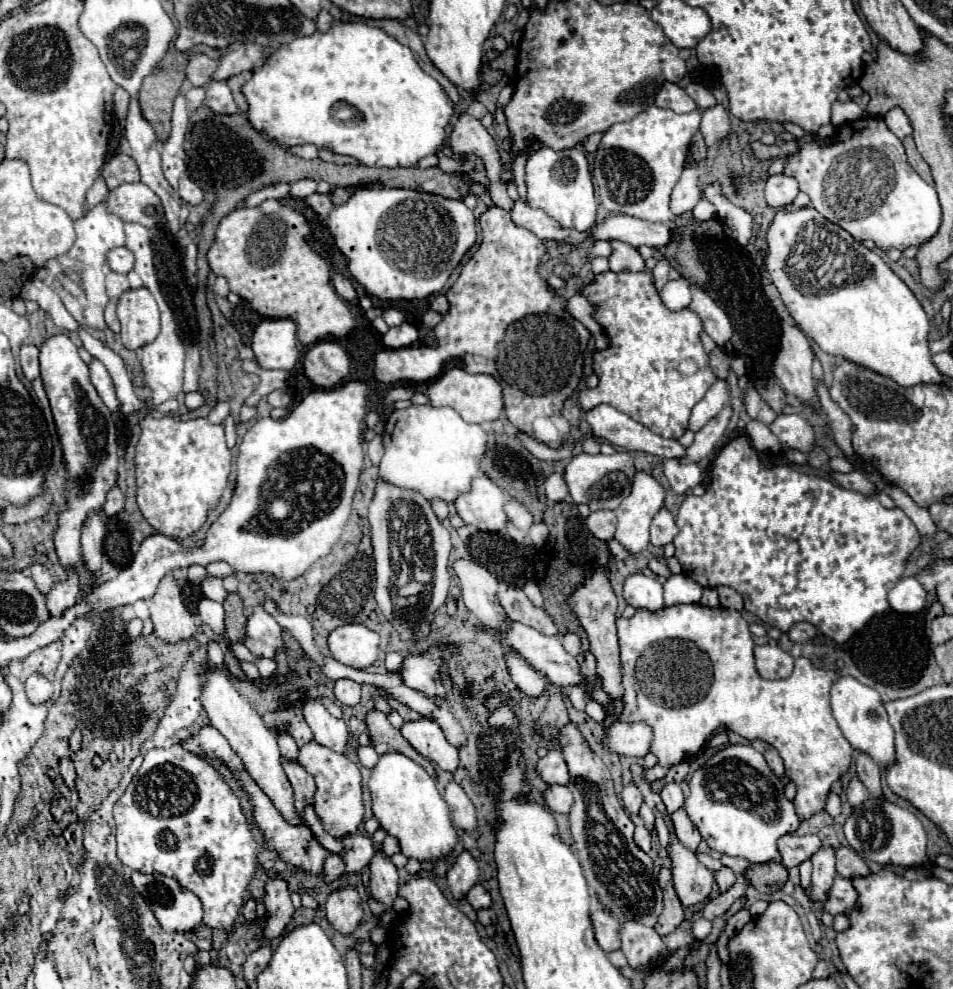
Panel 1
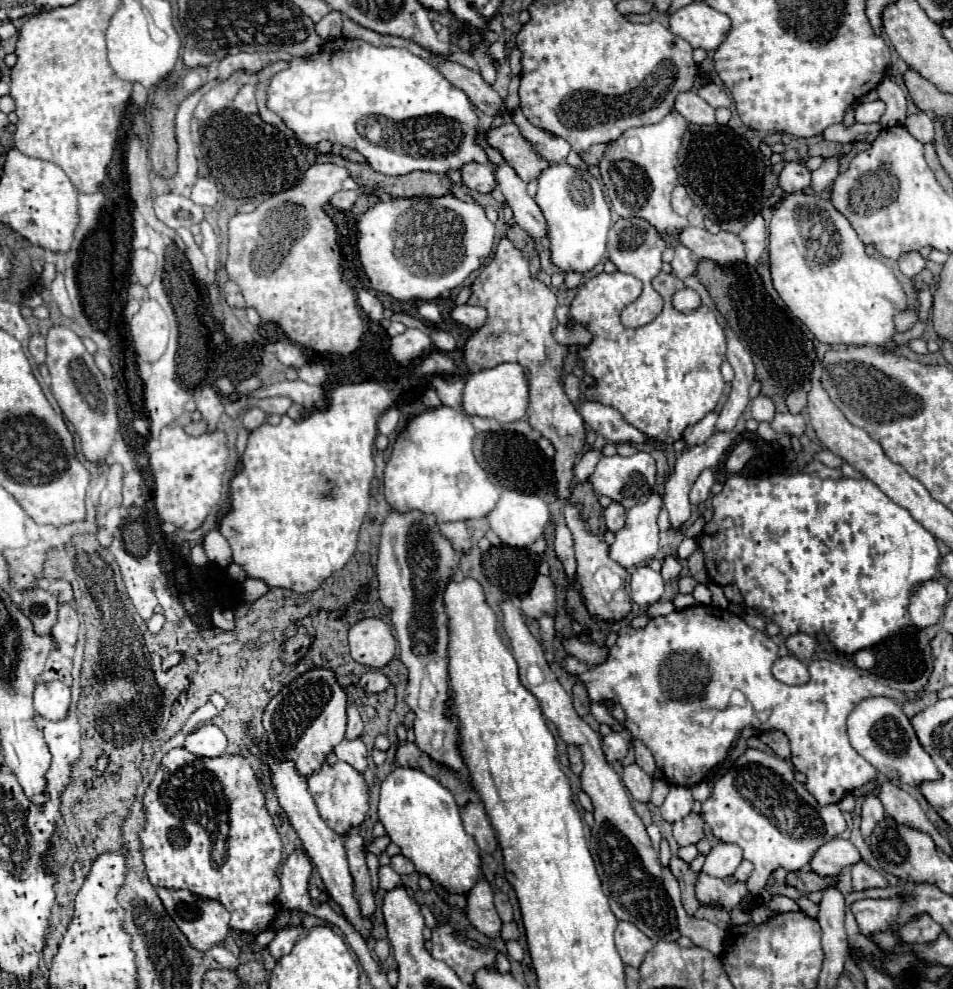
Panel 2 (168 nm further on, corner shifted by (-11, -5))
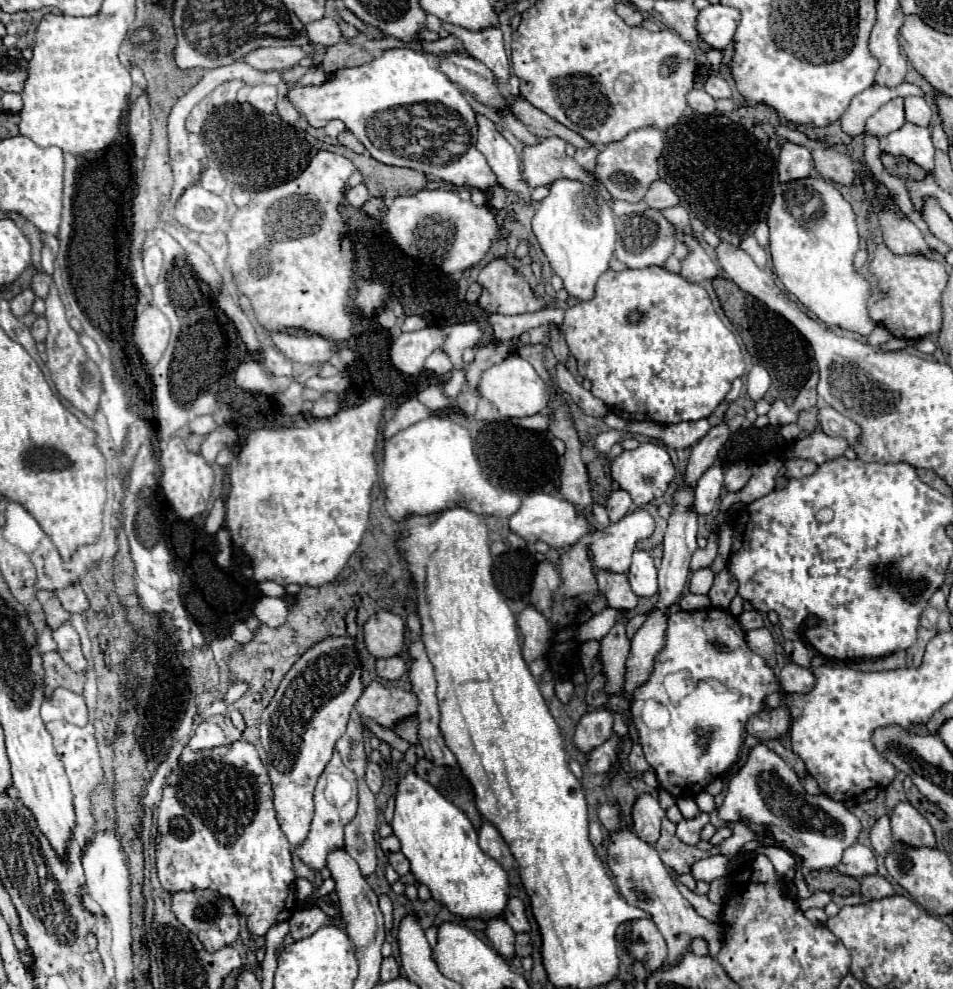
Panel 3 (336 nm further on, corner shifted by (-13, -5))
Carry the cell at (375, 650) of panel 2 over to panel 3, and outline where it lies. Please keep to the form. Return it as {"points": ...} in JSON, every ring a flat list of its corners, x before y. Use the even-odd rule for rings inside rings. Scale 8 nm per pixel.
{"points":[[380,611,364,623,364,645,374,659,396,657,404,649,404,641,406,625,398,615]]}

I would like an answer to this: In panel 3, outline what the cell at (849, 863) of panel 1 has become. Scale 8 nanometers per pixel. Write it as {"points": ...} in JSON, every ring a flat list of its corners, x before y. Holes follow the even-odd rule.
{"points":[[866,875,860,879,860,893,864,897,864,901,872,901,872,899,882,899,894,893,892,885,880,877,880,875]]}

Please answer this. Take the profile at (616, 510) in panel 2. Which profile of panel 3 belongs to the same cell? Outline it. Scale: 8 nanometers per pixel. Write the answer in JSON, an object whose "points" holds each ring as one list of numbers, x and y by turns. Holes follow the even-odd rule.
{"points":[[622,489,614,491,606,503,606,511,608,511,608,517,610,521,620,521,628,511,632,509,632,501,630,501,630,495]]}

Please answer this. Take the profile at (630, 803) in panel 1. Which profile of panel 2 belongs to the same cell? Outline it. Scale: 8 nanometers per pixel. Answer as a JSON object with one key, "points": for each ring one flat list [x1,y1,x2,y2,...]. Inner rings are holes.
{"points":[[636,763,624,767,622,771,622,781,628,787,628,791,632,793,632,797,636,801,650,801,650,791,652,791,652,777,648,777,648,773,644,773]]}

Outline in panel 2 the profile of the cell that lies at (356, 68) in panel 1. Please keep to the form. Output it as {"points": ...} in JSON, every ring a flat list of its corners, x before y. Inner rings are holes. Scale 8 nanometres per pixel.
{"points":[[334,39,324,43,322,53,312,59,292,59,286,71,274,75,268,87,268,107,276,111,284,123,296,133,296,137,314,147,322,139,332,143,346,145,350,149,360,151,370,167,384,175,404,175,412,171,432,171,432,173,448,173,460,171,468,163,488,163,486,151,478,139,478,115,466,93,454,87,430,61,410,53,404,47,374,47,366,41,358,39],[440,119,452,119,452,127,444,127],[428,123,428,141,426,131,420,125],[404,125,404,129,402,129]]}

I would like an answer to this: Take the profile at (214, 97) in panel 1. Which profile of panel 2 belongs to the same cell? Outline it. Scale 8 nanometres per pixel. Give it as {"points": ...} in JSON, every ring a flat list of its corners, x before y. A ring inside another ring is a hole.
{"points":[[244,85,244,87,238,91,236,99,234,99,234,107,236,107,238,111,242,111,242,113,248,113,248,115,258,113,256,87,254,87,254,85]]}

